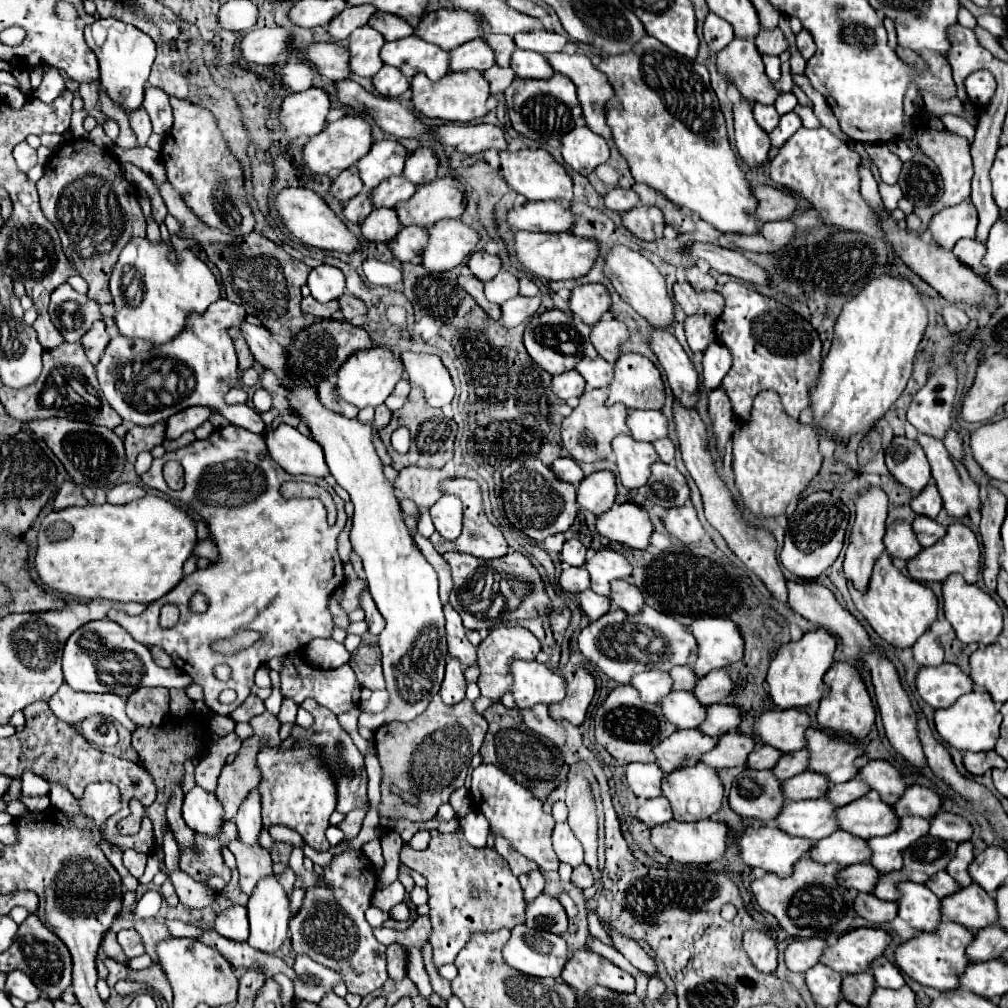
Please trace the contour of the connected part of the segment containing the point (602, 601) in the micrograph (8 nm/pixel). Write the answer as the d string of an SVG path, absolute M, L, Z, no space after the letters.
M591 589L579 593L579 605L581 605L581 611L589 617L589 621L599 619L601 615L605 615L605 613L611 609L609 597L597 595L597 593L593 593Z

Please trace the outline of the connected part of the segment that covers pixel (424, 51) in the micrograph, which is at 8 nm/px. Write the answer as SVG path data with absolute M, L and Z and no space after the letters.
M415 35L387 41L381 49L381 59L387 65L399 67L407 79L415 73L425 73L429 79L437 81L449 71L449 53Z

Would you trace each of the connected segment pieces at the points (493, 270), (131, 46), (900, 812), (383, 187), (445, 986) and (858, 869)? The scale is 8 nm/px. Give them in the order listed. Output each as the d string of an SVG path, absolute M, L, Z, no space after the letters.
M477 251L469 257L467 267L477 275L479 281L485 283L497 275L497 271L501 269L501 259L497 255L489 255L487 251Z
M111 17L97 19L93 25L85 27L85 41L99 59L99 83L105 87L105 93L127 113L139 109L143 103L143 89L155 61L155 41L137 27Z
M911 785L905 789L905 793L899 797L899 801L893 805L893 811L897 817L905 815L917 815L917 817L933 817L939 813L941 799L935 791L921 787L921 785Z
M403 175L391 177L383 181L379 187L375 187L369 197L375 207L395 207L401 201L407 201L415 193L415 185L411 185Z
M429 945L423 949L423 959L425 959L425 969L427 969L429 977L431 977L433 991L435 991L443 1001L449 1001L449 997L451 997L451 987L449 987L449 985L451 985L451 983L445 981L445 979L435 971L435 967L433 967L433 963L431 963L431 947L429 947Z
M857 863L857 865L849 865L849 867L843 867L837 877L837 883L841 887L847 887L847 889L855 889L855 891L873 891L873 885L879 877L879 871L873 869L869 863Z

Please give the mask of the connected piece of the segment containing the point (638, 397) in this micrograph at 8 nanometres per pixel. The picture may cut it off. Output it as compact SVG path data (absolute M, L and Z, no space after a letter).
M621 353L613 367L615 367L615 377L609 385L607 405L623 403L629 409L661 409L665 401L663 381L661 381L659 369L647 357L637 355L637 353Z

